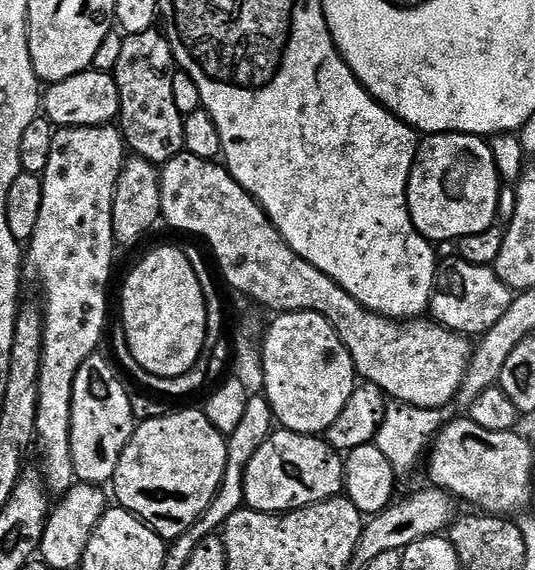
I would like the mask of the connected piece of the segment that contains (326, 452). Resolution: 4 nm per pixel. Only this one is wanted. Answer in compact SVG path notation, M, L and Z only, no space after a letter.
M275 430L266 442L253 454L245 474L243 475L243 503L255 512L296 512L298 508L304 508L310 504L319 504L323 500L332 500L344 491L343 466L345 460L338 456L329 445L318 435L306 436L300 432Z

